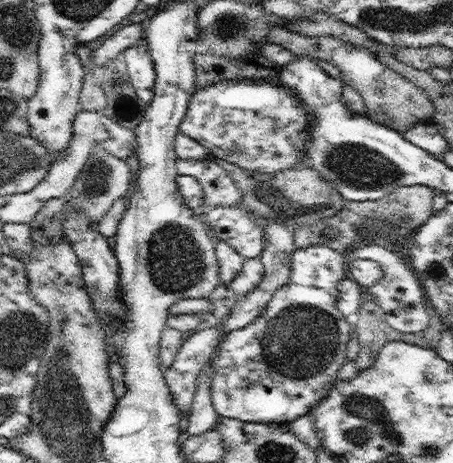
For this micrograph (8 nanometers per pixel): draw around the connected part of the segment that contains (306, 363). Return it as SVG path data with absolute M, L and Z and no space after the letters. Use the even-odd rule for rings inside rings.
M310 246L307 248L298 248L292 256L292 271L290 281L279 289L274 297L266 305L266 309L260 313L260 316L248 326L233 330L226 338L221 341L216 355L212 360L212 372L214 377L211 377L211 399L214 403L216 412L219 416L226 418L234 418L247 423L289 423L300 416L312 415L314 408L323 398L328 396L330 389L337 380L338 371L347 362L347 344L351 338L354 328L348 324L345 316L338 310L336 300L338 300L338 285L339 282L348 276L349 264L346 260L346 254L333 250L328 246Z

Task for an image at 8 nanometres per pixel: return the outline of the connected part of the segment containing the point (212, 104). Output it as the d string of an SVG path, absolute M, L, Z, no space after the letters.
M278 74L270 78L260 79L224 79L216 84L211 84L210 86L197 89L197 91L192 95L192 98L189 100L189 105L184 120L180 123L179 131L190 136L191 139L197 140L200 144L205 145L215 160L222 159L231 162L232 164L237 164L246 170L272 174L274 172L278 172L279 170L286 170L287 168L302 167L300 164L303 162L303 158L307 155L309 126L311 126L311 114L309 113L309 110L301 103L301 100L298 97L295 98L295 96L291 93L291 90L288 90L283 86L281 78Z

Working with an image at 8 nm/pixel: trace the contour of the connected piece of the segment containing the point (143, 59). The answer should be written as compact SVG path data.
M141 38L120 56L124 60L135 93L144 103L149 103L155 93L156 73L147 40Z

